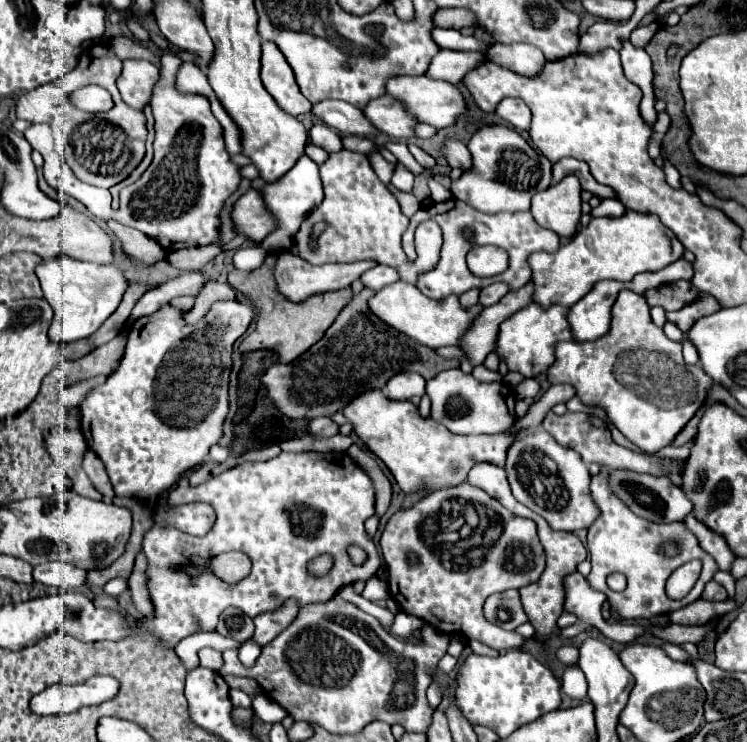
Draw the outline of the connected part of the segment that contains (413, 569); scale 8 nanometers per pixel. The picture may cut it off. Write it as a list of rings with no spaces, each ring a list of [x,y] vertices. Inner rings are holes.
[[[461,483],[461,485],[457,485],[457,487],[447,487],[447,489],[431,491],[431,493],[427,493],[425,497],[421,497],[419,501],[415,501],[411,507],[397,511],[397,513],[387,521],[387,527],[385,527],[383,535],[381,535],[379,545],[381,545],[383,559],[385,559],[385,565],[387,565],[387,571],[389,571],[389,581],[387,581],[387,583],[389,583],[391,599],[397,601],[399,597],[403,597],[405,601],[399,603],[399,605],[401,605],[401,609],[403,609],[405,613],[415,615],[415,617],[427,621],[427,623],[433,625],[437,631],[443,631],[443,633],[459,631],[459,633],[465,635],[467,639],[477,639],[477,641],[481,641],[481,643],[485,643],[485,645],[489,645],[489,647],[493,647],[493,649],[497,649],[497,651],[509,651],[509,649],[521,649],[521,647],[523,647],[525,639],[523,639],[519,633],[503,630],[501,627],[497,627],[497,625],[485,621],[485,617],[481,615],[481,609],[483,609],[485,599],[487,599],[491,593],[499,593],[499,591],[505,591],[505,589],[519,589],[519,587],[525,587],[525,585],[537,581],[539,575],[543,573],[543,569],[545,569],[545,551],[543,551],[543,545],[541,545],[539,537],[537,537],[537,527],[535,527],[533,521],[523,519],[523,517],[515,517],[509,509],[505,509],[497,499],[489,497],[485,491],[481,491],[481,489],[477,489],[477,487],[471,487],[469,483]],[[409,553],[415,553],[415,555],[417,555],[417,563],[409,563]]]

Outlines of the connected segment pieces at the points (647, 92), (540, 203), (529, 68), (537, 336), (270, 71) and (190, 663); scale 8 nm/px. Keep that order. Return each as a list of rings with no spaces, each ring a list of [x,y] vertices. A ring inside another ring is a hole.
[[[629,39],[621,41],[619,55],[621,55],[623,69],[625,69],[625,77],[643,91],[643,101],[641,101],[643,121],[649,127],[653,127],[653,123],[657,119],[657,113],[655,113],[655,107],[653,107],[655,105],[655,95],[653,95],[653,85],[651,85],[651,81],[653,81],[651,59],[645,53],[645,49],[635,47]]]
[[[567,175],[563,181],[533,197],[531,213],[535,221],[555,231],[559,237],[571,237],[581,219],[581,183],[575,175]]]
[[[495,43],[488,49],[488,60],[507,67],[509,71],[515,71],[523,77],[535,77],[547,63],[547,57],[537,51],[537,47],[531,47],[529,43]]]
[[[529,303],[515,315],[511,315],[499,329],[499,343],[495,353],[499,357],[505,357],[507,367],[513,369],[533,369],[533,371],[521,371],[525,377],[535,377],[539,373],[545,373],[549,365],[555,361],[553,347],[557,341],[573,339],[571,327],[567,327],[567,307],[539,307],[539,303]]]
[[[263,41],[261,53],[261,79],[265,89],[277,101],[277,105],[289,115],[301,115],[311,111],[311,103],[301,95],[293,69],[285,61],[285,55],[271,41]]]
[[[211,631],[211,633],[195,633],[195,635],[189,635],[187,639],[181,639],[177,643],[175,651],[177,651],[177,655],[181,657],[181,661],[187,669],[195,669],[199,665],[197,653],[203,647],[213,647],[217,651],[225,651],[225,649],[231,649],[231,647],[239,647],[239,643]]]

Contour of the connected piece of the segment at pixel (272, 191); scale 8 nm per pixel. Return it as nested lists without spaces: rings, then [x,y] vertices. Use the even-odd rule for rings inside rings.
[[[303,155],[299,159],[299,163],[287,173],[283,175],[283,179],[269,183],[261,189],[263,199],[267,203],[267,209],[275,215],[279,227],[267,235],[267,247],[263,247],[265,251],[275,251],[275,249],[289,249],[291,247],[291,237],[299,231],[301,221],[323,201],[323,187],[321,187],[321,179],[319,179],[319,167],[307,157]]]

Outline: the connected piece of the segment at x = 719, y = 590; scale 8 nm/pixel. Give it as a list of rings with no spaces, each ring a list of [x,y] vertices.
[[[713,579],[705,585],[705,591],[703,591],[703,599],[709,599],[709,601],[723,601],[727,599],[727,591],[723,585],[715,583]]]

